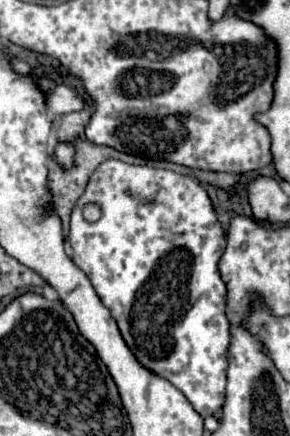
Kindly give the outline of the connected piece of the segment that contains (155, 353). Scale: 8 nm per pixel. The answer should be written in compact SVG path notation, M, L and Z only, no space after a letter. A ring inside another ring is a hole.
M109 159L105 163L101 163L101 167L97 167L97 171L93 173L83 197L77 201L77 207L73 209L71 215L71 231L69 231L69 243L73 247L73 263L89 277L91 285L95 287L99 299L103 301L103 305L111 311L113 319L117 321L117 327L127 343L127 347L131 349L131 353L135 355L135 359L149 371L153 371L155 375L167 379L171 385L175 385L191 403L191 407L201 415L215 415L223 403L225 403L225 383L227 383L227 349L229 349L229 321L225 317L225 297L227 297L227 287L217 271L217 261L221 259L223 251L225 251L225 233L223 227L217 221L213 203L207 195L207 191L193 179L187 175L179 175L175 171L169 169L153 169L153 167L139 167L139 165L127 165L123 161L117 159ZM87 203L95 203L101 209L101 219L97 223L87 223L83 219L83 207Z

